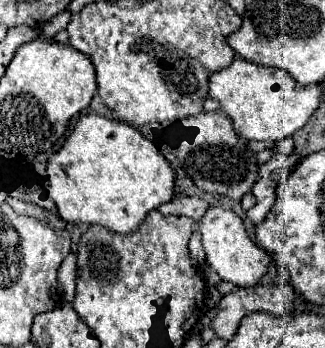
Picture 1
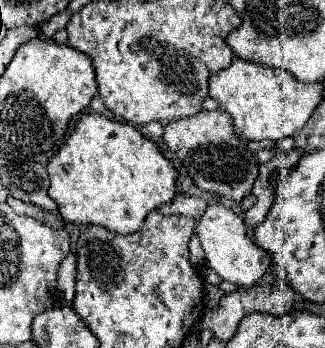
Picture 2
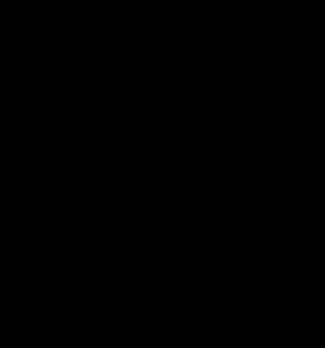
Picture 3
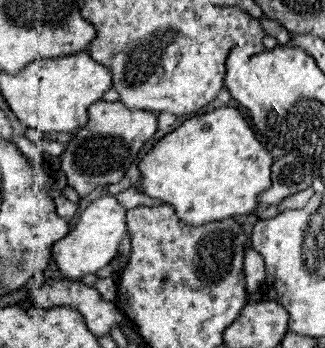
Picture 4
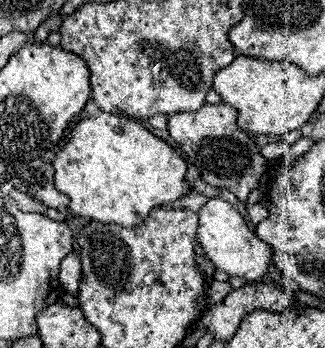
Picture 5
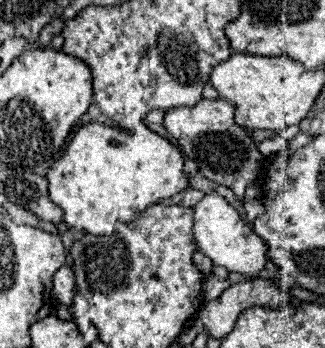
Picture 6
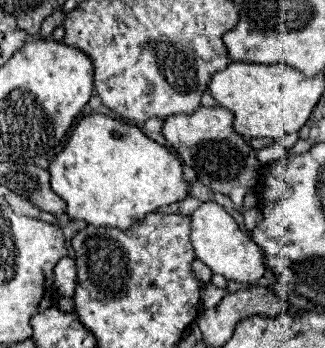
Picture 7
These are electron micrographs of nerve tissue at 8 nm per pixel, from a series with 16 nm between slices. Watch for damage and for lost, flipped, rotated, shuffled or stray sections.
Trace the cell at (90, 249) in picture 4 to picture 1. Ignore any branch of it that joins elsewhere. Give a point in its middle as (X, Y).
(229, 250)

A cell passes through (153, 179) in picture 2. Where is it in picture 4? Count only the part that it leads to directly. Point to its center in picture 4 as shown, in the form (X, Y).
(210, 168)

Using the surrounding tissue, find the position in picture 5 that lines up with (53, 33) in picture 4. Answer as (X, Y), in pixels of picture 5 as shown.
(271, 36)

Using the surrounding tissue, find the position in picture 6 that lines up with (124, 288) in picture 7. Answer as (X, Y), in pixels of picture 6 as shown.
(126, 280)

